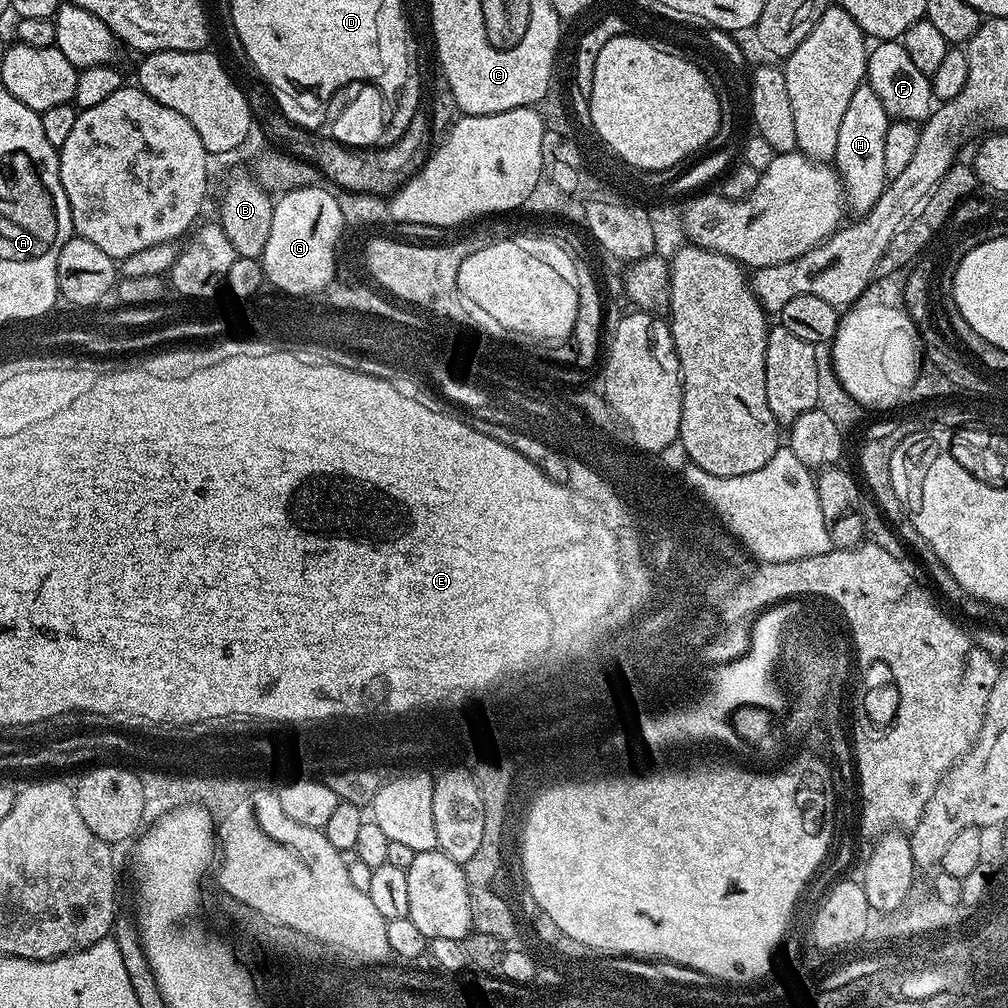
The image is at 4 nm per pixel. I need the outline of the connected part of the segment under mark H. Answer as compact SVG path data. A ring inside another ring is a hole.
M862 83L850 98L842 126L838 130L838 146L834 157L834 167L844 181L844 195L849 209L866 214L878 202L884 192L888 176L885 167L886 132L890 117L886 106L878 99L878 94L868 83Z

